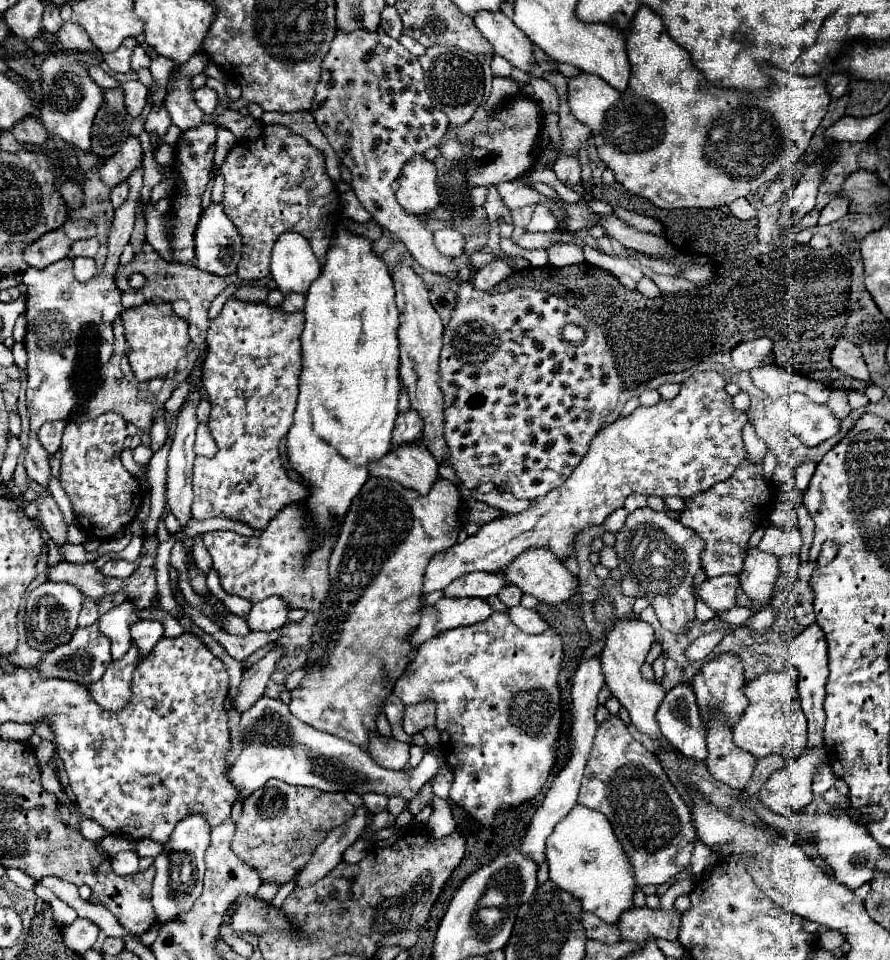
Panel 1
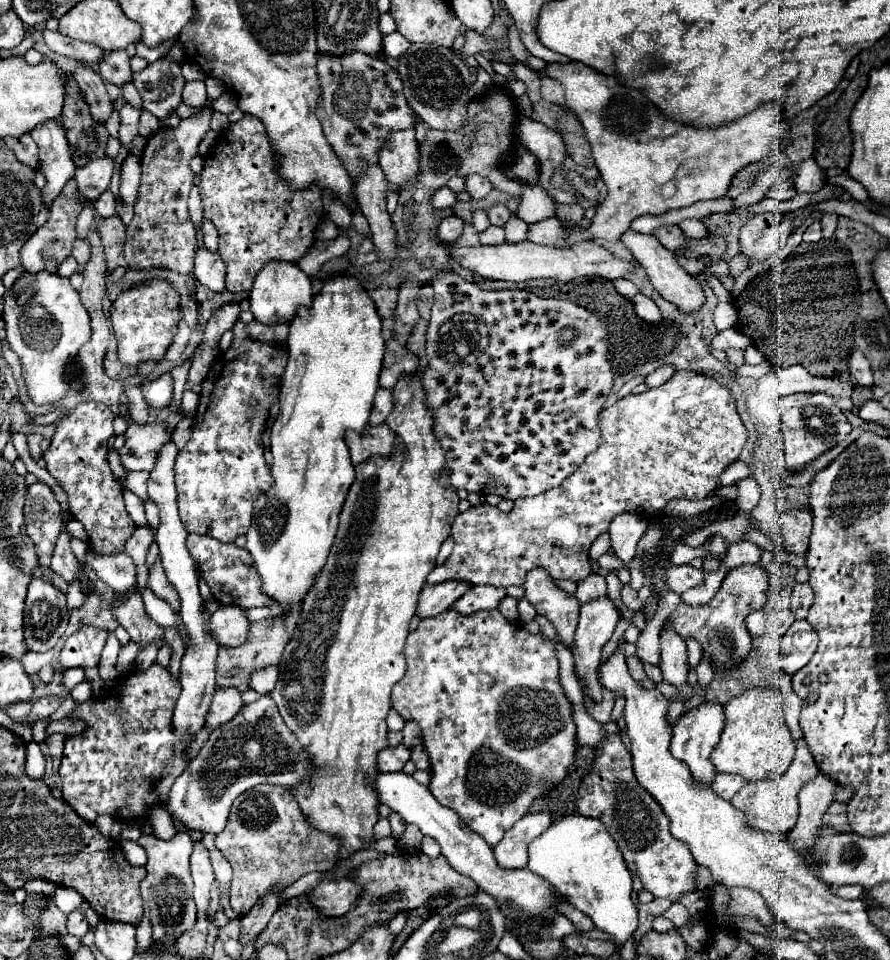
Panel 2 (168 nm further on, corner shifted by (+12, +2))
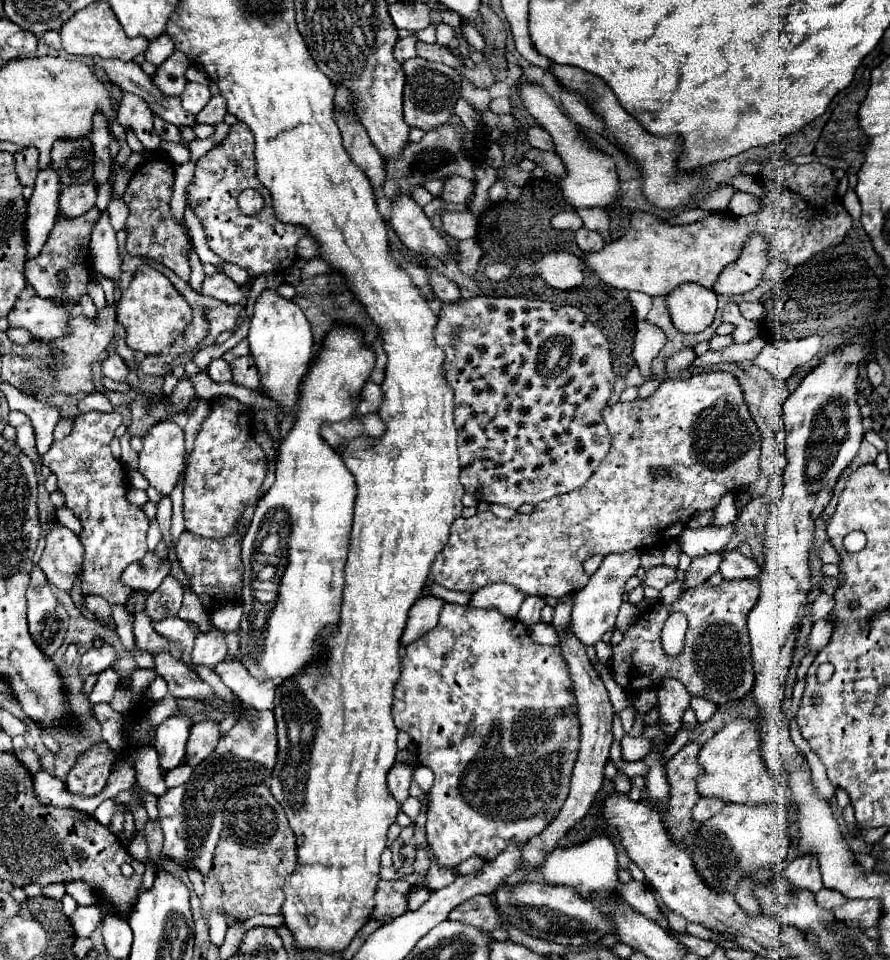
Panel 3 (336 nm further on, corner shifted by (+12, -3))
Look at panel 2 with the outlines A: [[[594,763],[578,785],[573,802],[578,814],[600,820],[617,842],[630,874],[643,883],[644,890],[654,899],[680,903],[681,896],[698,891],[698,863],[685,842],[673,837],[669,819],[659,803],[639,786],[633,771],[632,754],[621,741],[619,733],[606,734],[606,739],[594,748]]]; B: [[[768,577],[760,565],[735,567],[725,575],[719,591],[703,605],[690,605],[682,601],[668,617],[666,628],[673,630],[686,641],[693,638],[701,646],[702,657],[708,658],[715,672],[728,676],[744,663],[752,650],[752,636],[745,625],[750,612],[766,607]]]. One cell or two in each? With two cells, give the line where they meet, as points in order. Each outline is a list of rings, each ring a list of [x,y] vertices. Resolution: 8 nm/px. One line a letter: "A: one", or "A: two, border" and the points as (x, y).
A: one
B: one

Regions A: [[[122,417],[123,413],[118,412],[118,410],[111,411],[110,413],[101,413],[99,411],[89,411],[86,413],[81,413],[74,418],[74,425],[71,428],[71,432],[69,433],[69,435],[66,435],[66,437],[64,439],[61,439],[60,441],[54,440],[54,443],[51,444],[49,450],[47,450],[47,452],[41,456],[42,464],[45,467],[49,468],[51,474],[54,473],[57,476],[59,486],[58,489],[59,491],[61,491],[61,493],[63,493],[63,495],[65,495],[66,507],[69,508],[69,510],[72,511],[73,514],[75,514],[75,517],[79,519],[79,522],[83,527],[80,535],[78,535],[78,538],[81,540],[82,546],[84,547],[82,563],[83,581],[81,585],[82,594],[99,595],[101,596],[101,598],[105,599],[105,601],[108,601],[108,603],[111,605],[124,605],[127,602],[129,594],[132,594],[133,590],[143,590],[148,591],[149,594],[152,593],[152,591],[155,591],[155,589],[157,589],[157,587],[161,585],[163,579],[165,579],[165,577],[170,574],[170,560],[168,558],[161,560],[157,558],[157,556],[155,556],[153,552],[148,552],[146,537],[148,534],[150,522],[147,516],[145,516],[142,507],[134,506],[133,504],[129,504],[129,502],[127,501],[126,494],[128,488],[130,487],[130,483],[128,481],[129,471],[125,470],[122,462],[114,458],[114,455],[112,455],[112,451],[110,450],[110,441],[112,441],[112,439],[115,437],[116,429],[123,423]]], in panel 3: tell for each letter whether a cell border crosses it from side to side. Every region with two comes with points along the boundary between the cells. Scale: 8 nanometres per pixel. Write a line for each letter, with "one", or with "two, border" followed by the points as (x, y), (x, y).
A: two, border (147, 551), (141, 558), (134, 560), (119, 575), (119, 580), (133, 589)

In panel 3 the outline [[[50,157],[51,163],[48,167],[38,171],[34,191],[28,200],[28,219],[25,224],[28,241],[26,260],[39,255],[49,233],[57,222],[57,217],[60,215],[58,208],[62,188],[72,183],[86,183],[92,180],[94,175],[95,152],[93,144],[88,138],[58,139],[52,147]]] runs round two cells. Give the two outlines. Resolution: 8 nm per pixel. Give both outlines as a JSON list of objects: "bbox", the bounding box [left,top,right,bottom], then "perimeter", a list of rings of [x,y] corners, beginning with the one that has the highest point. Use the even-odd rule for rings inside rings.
[{"bbox":[50,138,95,186],"perimeter":[[[65,138],[55,141],[50,164],[61,176],[62,186],[86,183],[94,175],[95,152],[88,138]]]},{"bbox":[25,164,62,260],"perimeter":[[[51,164],[38,171],[34,191],[28,200],[28,219],[25,224],[28,241],[26,260],[39,255],[57,222],[62,188],[61,176]]]}]

